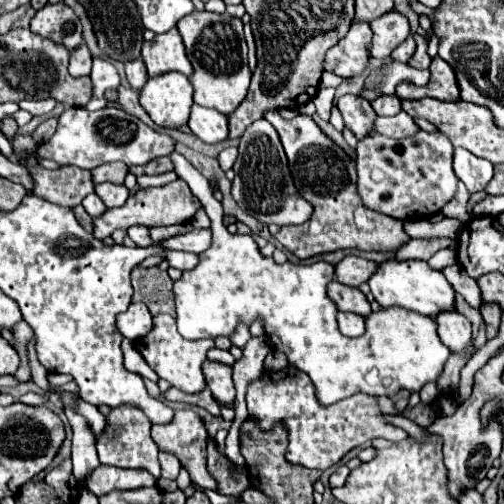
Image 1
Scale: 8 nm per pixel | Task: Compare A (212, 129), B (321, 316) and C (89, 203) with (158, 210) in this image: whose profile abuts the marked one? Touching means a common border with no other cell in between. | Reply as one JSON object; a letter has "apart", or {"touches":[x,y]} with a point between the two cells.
{"A":"apart","B":{"touches":[191,190]},"C":{"touches":[99,214]}}

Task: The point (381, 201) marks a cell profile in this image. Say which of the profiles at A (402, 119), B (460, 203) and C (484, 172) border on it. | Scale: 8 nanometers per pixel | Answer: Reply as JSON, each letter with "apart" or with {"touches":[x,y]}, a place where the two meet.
{"A":{"touches":[395,138]},"B":{"touches":[453,198]},"C":{"touches":[452,166]}}

